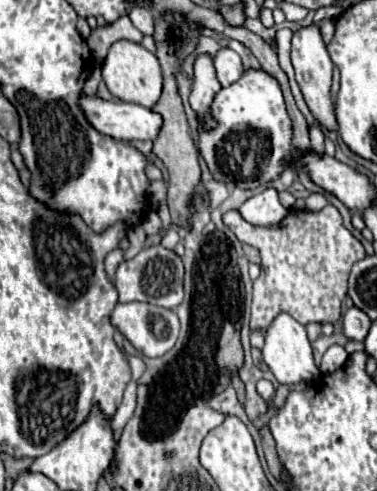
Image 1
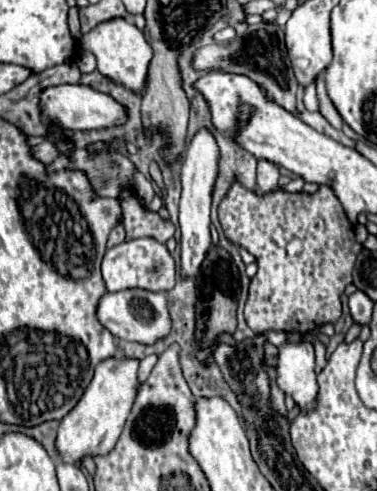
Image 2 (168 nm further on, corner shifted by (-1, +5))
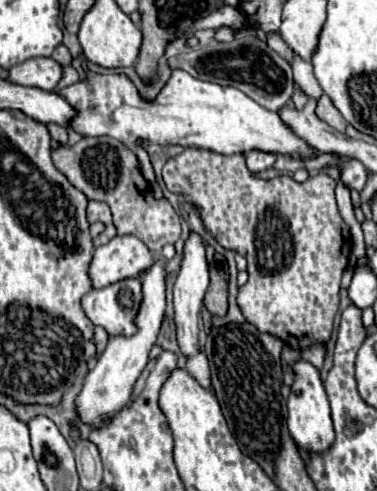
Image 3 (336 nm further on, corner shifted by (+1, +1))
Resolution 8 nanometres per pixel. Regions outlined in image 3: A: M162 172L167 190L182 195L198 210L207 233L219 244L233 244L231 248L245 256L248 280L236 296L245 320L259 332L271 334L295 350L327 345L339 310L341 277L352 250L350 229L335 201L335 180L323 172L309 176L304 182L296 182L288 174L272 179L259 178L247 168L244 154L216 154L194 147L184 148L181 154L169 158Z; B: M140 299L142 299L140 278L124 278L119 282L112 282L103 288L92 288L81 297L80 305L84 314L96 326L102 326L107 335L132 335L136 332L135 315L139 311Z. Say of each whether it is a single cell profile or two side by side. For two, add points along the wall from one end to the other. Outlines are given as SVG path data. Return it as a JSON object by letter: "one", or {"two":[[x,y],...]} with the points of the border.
{"A":"one","B":"one"}

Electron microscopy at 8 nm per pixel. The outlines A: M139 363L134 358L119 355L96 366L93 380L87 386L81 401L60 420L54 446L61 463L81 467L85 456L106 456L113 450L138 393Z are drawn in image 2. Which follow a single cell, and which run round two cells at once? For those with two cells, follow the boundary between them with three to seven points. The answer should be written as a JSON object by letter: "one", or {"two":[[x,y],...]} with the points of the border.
{"A":"one"}

